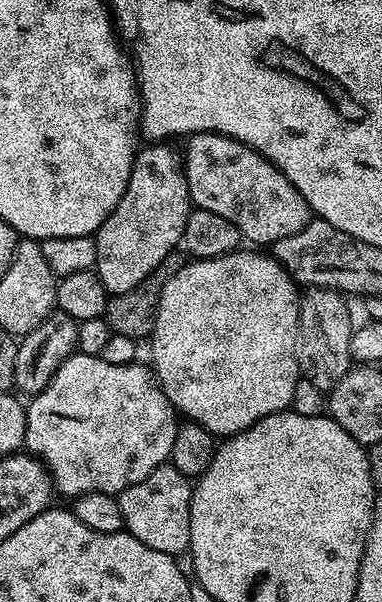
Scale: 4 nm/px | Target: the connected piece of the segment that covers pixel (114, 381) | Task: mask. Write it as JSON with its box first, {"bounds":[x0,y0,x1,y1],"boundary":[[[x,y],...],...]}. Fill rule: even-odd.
{"bounds":[24,354,179,498],"boundary":[[[74,354],[66,358],[63,366],[59,366],[55,378],[51,378],[49,385],[28,401],[25,410],[27,430],[25,431],[24,447],[48,468],[56,491],[60,495],[62,492],[63,495],[69,496],[68,498],[76,498],[88,492],[102,492],[108,496],[117,496],[123,490],[135,486],[135,482],[143,482],[143,478],[147,478],[147,474],[151,474],[151,470],[155,470],[168,461],[171,454],[171,446],[175,443],[175,430],[179,423],[179,413],[167,398],[167,394],[163,394],[156,375],[146,365],[145,368],[141,365],[141,362],[124,364],[123,366],[111,366],[111,362],[103,362],[100,356]]]}

